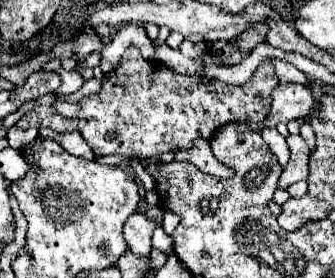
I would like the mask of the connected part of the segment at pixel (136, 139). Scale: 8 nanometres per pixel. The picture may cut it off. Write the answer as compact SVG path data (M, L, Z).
M130 48L118 66L102 80L102 90L80 100L80 120L66 120L52 106L36 106L16 126L48 126L56 132L80 130L90 148L98 154L122 154L128 158L148 160L164 152L192 150L194 140L212 140L214 132L228 122L262 122L268 116L272 90L278 86L272 62L264 60L252 78L242 86L232 86L202 74L182 76L162 64L144 60L136 48Z

